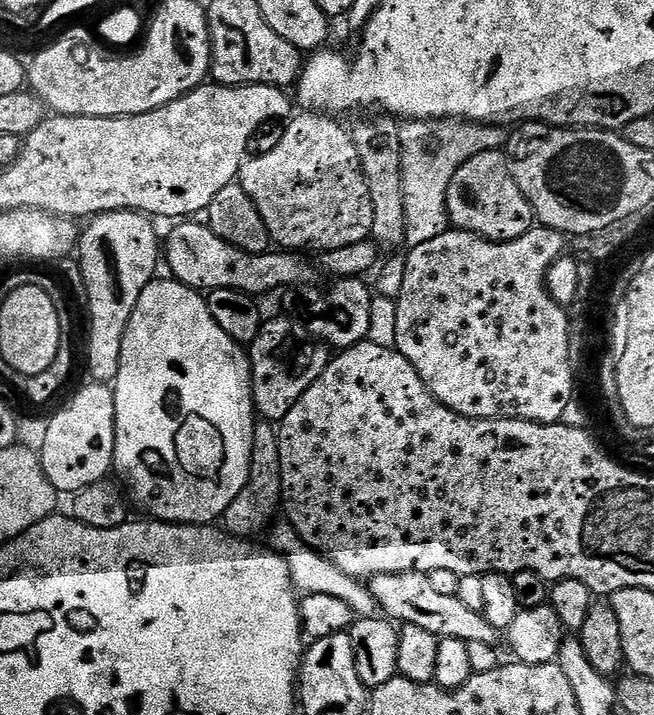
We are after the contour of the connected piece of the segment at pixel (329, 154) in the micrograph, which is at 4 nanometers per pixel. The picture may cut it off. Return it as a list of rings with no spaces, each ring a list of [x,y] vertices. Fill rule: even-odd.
[[[296,114],[287,121],[286,127],[288,127],[288,129],[281,134],[280,141],[278,141],[269,152],[264,152],[261,156],[256,157],[253,155],[241,163],[238,183],[242,186],[242,190],[246,190],[246,194],[250,194],[250,202],[254,202],[258,214],[262,214],[262,222],[266,222],[266,230],[268,231],[269,237],[271,237],[275,243],[277,240],[277,242],[281,244],[277,244],[281,249],[300,250],[296,248],[313,248],[313,253],[319,254],[369,239],[372,234],[372,227],[374,226],[374,206],[370,206],[370,190],[366,186],[366,178],[362,174],[358,150],[356,149],[356,143],[352,141],[351,131],[349,131],[347,127],[344,129],[343,126],[339,124],[341,122],[339,119],[327,114],[300,115],[304,116]]]

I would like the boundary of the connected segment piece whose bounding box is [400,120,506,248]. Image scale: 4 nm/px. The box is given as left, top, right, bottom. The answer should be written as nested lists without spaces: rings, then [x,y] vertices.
[[[410,120],[400,129],[402,146],[402,194],[406,202],[406,234],[404,239],[408,248],[422,246],[430,238],[449,231],[448,191],[454,174],[470,158],[483,152],[498,152],[505,147],[506,132],[503,127],[490,124],[470,124],[463,120]]]

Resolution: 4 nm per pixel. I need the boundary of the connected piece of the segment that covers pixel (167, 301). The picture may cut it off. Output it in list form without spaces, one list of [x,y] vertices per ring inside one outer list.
[[[161,278],[153,279],[152,283],[146,286],[146,290],[142,290],[142,298],[138,298],[138,306],[134,306],[134,314],[130,318],[130,322],[126,326],[126,334],[122,338],[122,358],[120,359],[118,374],[114,381],[114,391],[116,394],[116,397],[114,398],[116,437],[114,438],[114,458],[112,459],[112,463],[114,465],[115,475],[120,475],[121,481],[119,480],[119,483],[126,489],[131,503],[135,505],[135,507],[137,504],[138,507],[145,508],[145,510],[148,511],[145,513],[147,513],[151,519],[162,520],[166,524],[202,524],[205,526],[212,526],[226,514],[227,507],[234,502],[234,498],[238,497],[238,494],[242,493],[242,488],[246,486],[248,474],[251,468],[251,444],[254,442],[254,432],[258,423],[256,407],[252,401],[252,362],[249,353],[245,351],[241,345],[236,344],[234,342],[234,338],[230,338],[230,334],[226,334],[226,330],[222,330],[222,326],[218,326],[218,322],[214,322],[214,318],[210,318],[208,301],[199,291],[197,291],[197,289],[181,284],[179,280],[173,280],[171,278],[165,278],[165,280],[160,279]]]

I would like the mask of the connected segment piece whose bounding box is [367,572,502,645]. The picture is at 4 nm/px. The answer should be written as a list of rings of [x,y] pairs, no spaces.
[[[407,572],[402,575],[373,576],[367,581],[368,589],[376,599],[379,611],[387,619],[397,625],[418,626],[422,630],[430,630],[430,634],[446,638],[458,638],[462,642],[486,642],[499,645],[502,640],[501,629],[490,626],[486,622],[483,612],[475,612],[450,594],[442,594],[430,582],[430,578],[423,572]]]

